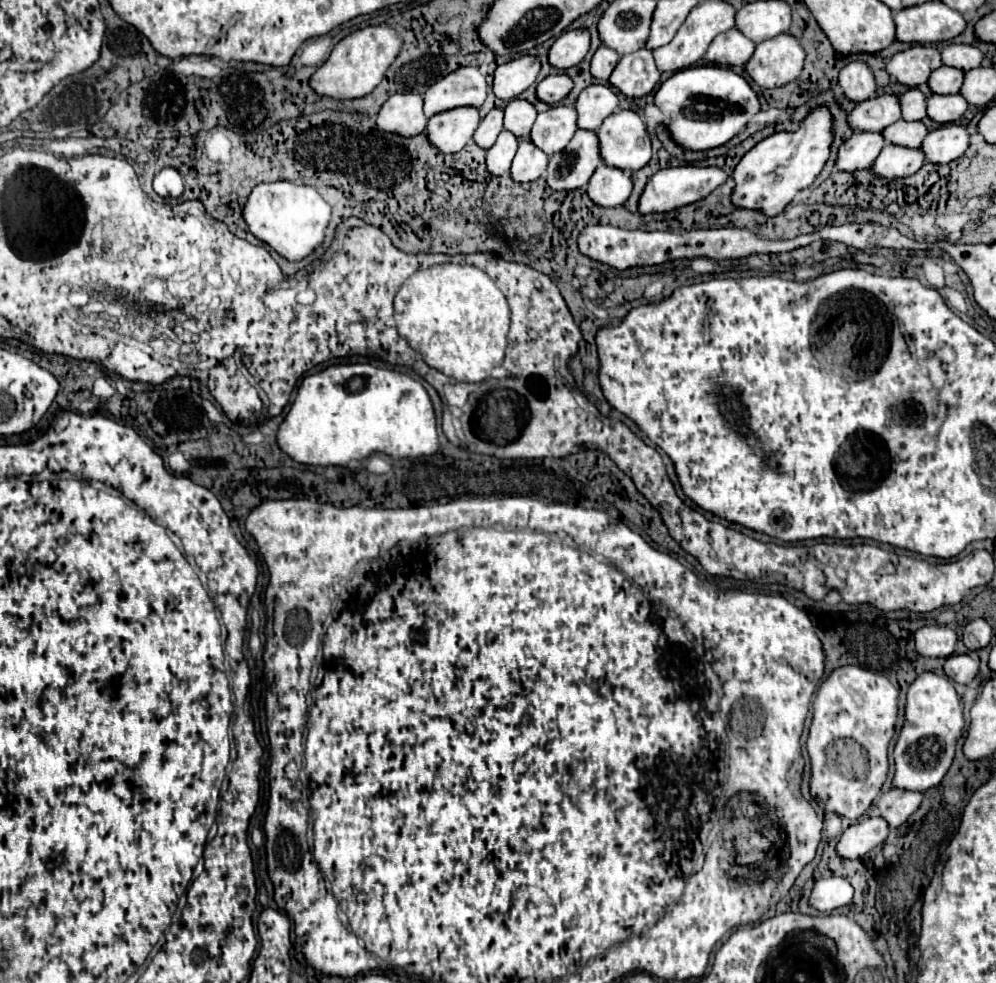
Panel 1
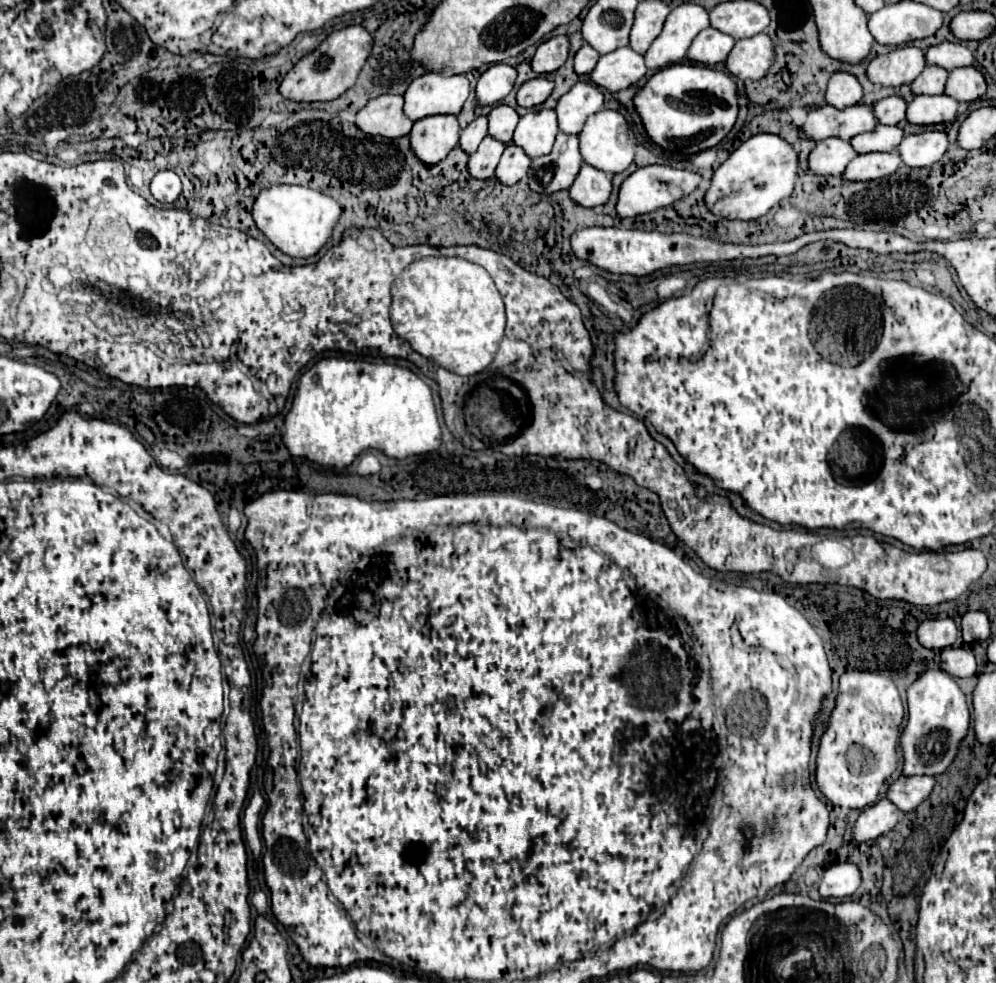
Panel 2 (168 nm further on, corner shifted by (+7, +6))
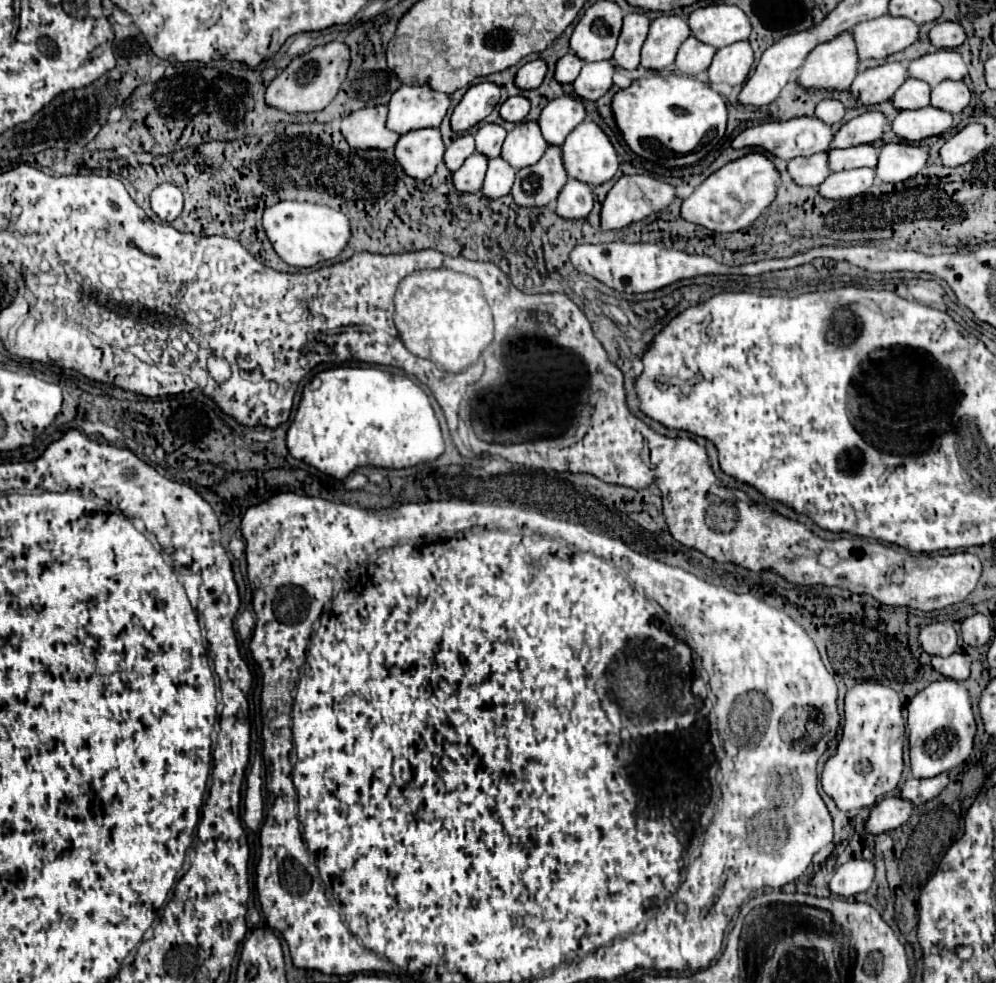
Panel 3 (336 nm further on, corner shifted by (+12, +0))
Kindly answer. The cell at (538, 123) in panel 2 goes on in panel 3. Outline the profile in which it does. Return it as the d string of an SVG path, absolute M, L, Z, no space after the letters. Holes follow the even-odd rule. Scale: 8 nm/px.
M519 122L505 138L501 156L515 168L527 168L541 160L547 150L547 142L537 122Z

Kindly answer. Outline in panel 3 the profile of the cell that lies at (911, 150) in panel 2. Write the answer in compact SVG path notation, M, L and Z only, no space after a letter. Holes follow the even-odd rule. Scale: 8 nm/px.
M885 144L879 154L877 178L883 182L903 182L917 176L929 162L929 148L917 144Z

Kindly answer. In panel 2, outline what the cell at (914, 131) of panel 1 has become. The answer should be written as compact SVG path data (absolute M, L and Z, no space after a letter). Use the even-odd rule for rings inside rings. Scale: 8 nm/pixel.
M878 124L872 132L858 134L850 142L856 154L868 154L868 152L892 152L898 148L902 138L904 138L904 132L898 126Z

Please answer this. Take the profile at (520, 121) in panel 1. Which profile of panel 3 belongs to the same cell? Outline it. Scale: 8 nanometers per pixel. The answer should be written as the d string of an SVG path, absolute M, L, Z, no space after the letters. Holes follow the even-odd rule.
M483 124L477 134L475 134L475 142L477 142L477 152L483 152L487 158L497 158L501 154L501 146L505 142L507 130L499 124Z

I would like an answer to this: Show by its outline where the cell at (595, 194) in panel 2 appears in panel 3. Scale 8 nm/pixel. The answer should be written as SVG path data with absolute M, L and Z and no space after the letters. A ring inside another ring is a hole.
M569 178L565 188L561 190L559 198L557 198L557 208L555 212L561 218L569 218L569 220L579 220L579 218L587 218L591 208L595 204L595 194L593 188L577 178Z

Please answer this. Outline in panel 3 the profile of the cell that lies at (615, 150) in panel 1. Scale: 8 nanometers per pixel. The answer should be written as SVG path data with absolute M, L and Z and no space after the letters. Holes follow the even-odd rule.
M585 120L583 124L579 124L575 128L575 132L571 132L571 136L567 136L567 140L563 142L561 148L563 148L563 162L565 162L567 174L577 178L577 180L583 180L591 186L599 186L603 182L609 182L619 168L617 150L597 122Z

